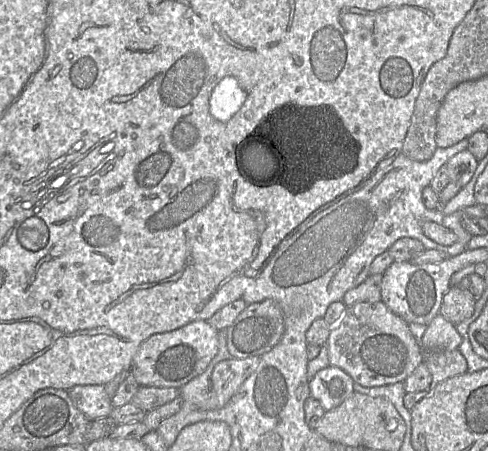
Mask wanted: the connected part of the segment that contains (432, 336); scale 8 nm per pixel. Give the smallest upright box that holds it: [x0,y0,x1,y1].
[421,313,462,350]

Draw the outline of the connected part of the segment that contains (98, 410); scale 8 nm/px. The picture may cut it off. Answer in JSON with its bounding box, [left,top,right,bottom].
[67,385,113,421]

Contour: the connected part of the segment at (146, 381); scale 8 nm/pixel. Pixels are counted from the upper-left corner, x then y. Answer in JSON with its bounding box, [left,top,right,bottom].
[131,320,218,388]

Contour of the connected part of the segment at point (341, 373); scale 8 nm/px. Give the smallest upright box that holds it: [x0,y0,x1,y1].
[309,365,354,411]

